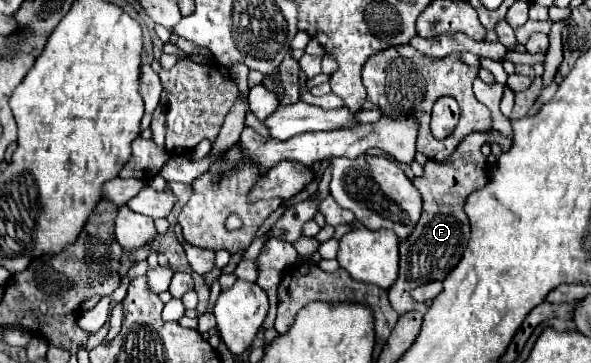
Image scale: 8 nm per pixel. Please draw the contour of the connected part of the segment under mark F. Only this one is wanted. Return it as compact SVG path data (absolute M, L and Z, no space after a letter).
M470 134L466 136L454 154L450 154L444 162L428 160L424 164L424 174L420 178L414 178L412 184L420 190L424 208L422 218L408 240L400 242L400 270L396 282L388 290L388 298L392 308L398 314L418 311L423 315L428 307L423 303L417 303L410 292L426 282L432 280L444 280L448 272L454 270L454 266L460 262L464 248L470 238L470 222L464 214L464 202L466 198L488 184L488 162L480 152L480 146L488 142L490 136L486 134Z

